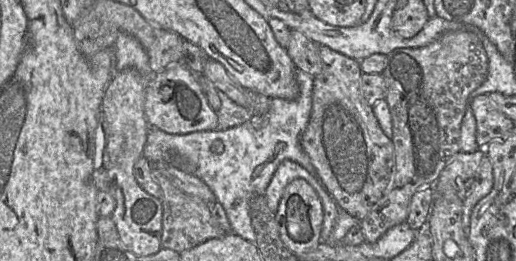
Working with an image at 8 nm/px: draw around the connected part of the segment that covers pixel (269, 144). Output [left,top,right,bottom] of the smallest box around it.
[142,30,323,243]

